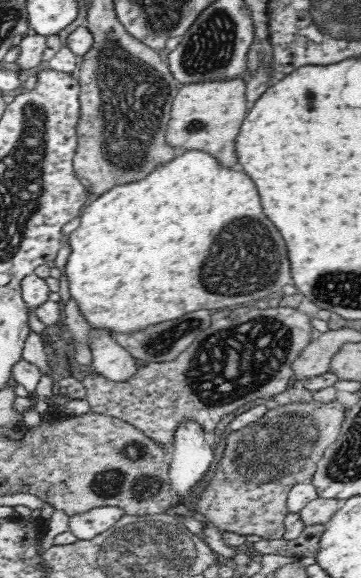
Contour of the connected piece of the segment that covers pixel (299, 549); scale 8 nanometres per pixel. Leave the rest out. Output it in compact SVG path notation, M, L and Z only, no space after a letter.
M307 526L297 540L286 542L285 540L261 540L255 542L255 551L265 554L277 554L280 556L293 557L300 560L307 557L315 557L320 550L319 542L326 526Z

